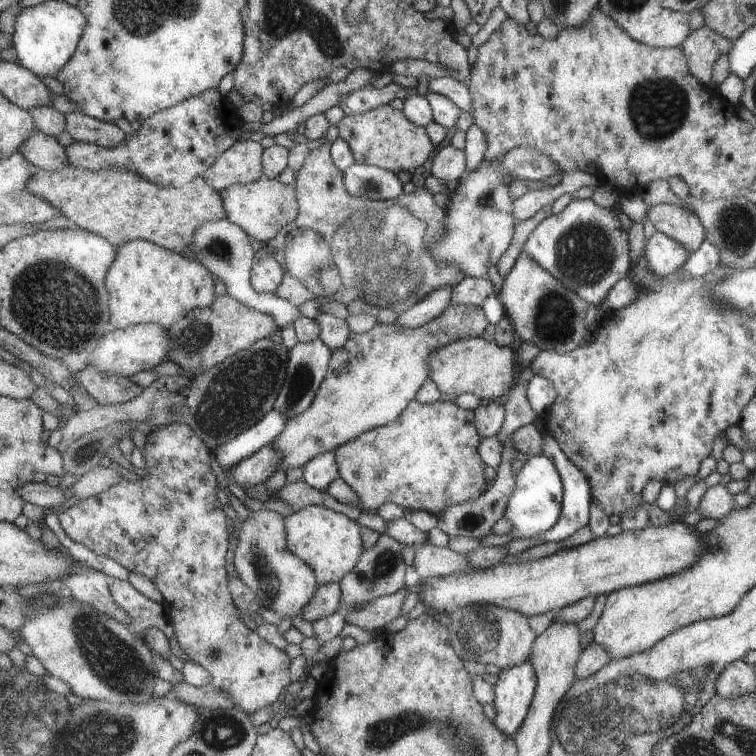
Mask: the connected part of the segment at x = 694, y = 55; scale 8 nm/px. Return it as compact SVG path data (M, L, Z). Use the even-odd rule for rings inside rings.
M704 26L694 29L682 44L682 50L688 56L689 68L703 85L710 85L714 63L720 55L729 54L733 42L728 37Z

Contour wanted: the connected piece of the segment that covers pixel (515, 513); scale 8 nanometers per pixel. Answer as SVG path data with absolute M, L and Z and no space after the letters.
M543 454L530 457L517 474L517 483L503 516L512 524L509 534L516 539L546 534L560 518L564 494L564 481L557 465Z

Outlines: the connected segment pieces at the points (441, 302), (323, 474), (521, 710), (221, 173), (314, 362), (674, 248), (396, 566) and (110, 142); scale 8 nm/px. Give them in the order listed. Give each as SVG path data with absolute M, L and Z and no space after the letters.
M450 285L430 291L424 299L419 300L406 312L400 314L394 323L404 328L414 328L429 323L451 304L452 293L453 287Z
M334 450L316 455L303 468L303 480L310 484L312 489L324 491L330 482L339 476L340 466Z
M532 660L504 670L492 680L496 709L494 724L506 735L517 735L532 706L537 688L537 672Z
M240 139L201 176L219 193L233 184L253 183L262 176L262 152L261 143Z
M320 338L307 343L299 342L291 348L288 354L285 382L278 393L273 408L279 410L279 413L286 415L288 419L304 412L317 396L317 391L320 390L321 384L328 374L329 362L332 356L332 349L329 345L324 344Z
M658 231L646 240L643 248L649 269L659 277L676 272L692 254L685 245Z
M384 532L374 546L362 551L357 566L339 582L341 601L346 606L350 606L349 610L364 607L366 603L373 602L374 599L381 598L382 595L391 595L402 590L407 567L402 557L404 547L405 545Z
M78 112L66 114L65 122L65 130L75 141L113 147L130 137L112 121L98 120Z

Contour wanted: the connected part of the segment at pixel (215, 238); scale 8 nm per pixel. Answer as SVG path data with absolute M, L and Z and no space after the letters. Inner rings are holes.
M227 219L219 221L208 221L200 228L197 228L196 235L193 236L193 243L190 244L191 252L186 256L201 261L213 276L218 276L224 282L227 293L236 300L242 301L253 309L270 314L276 318L280 329L289 326L301 316L299 307L294 306L290 301L281 299L274 294L259 293L251 285L251 270L254 260L254 250L248 238L247 232L238 225L231 223Z

